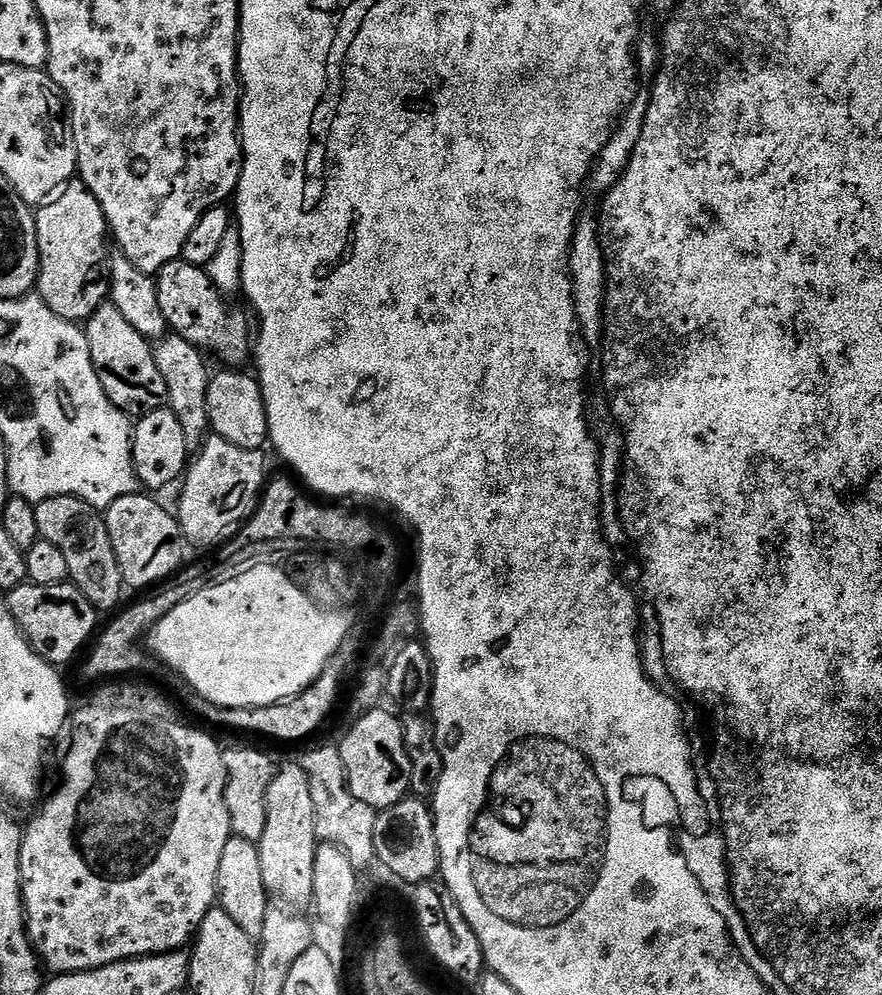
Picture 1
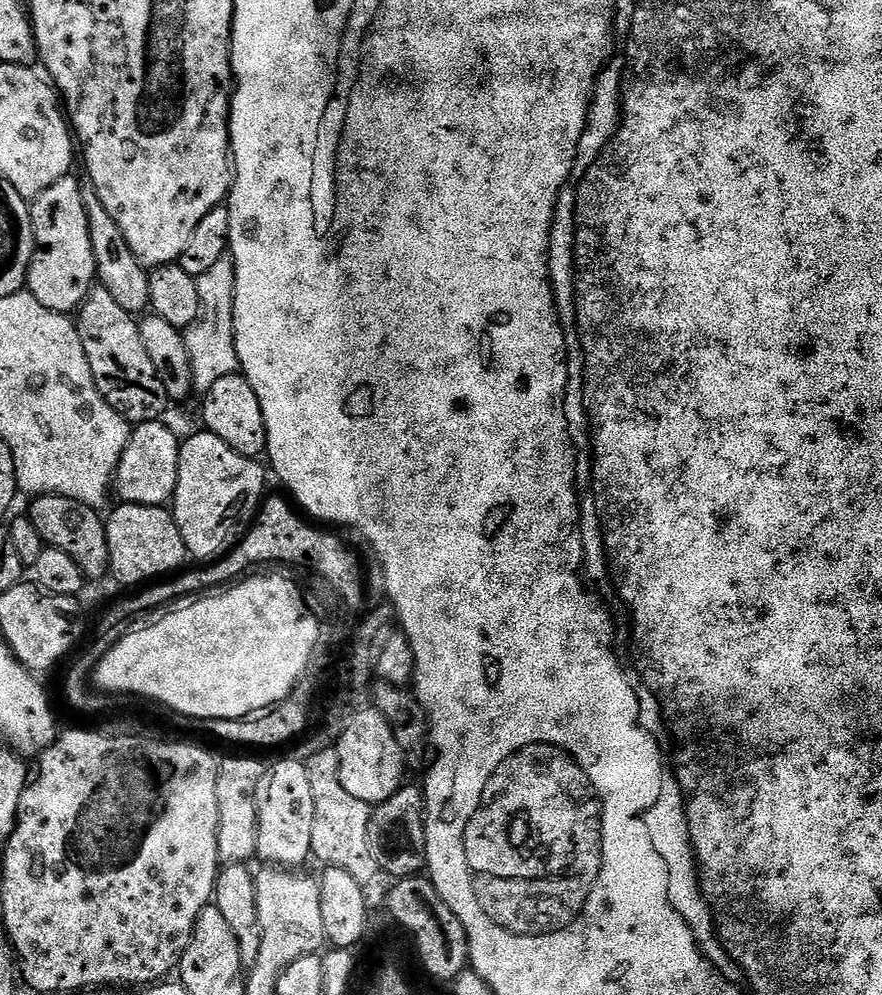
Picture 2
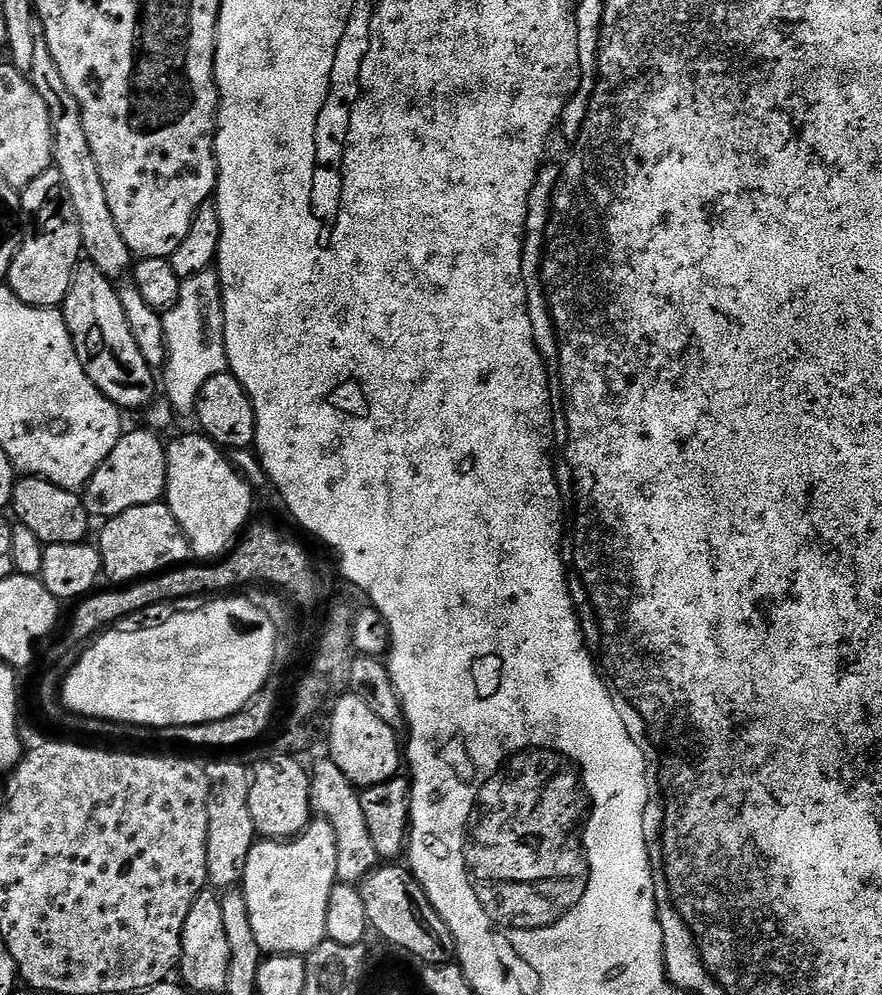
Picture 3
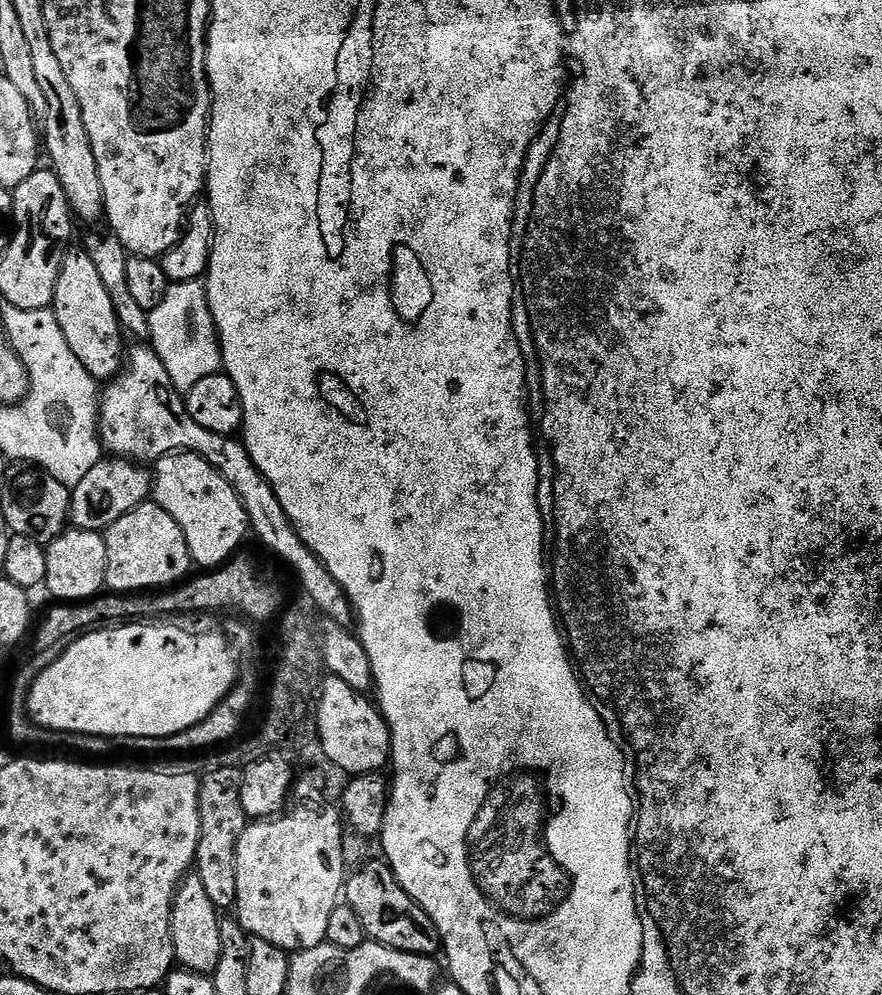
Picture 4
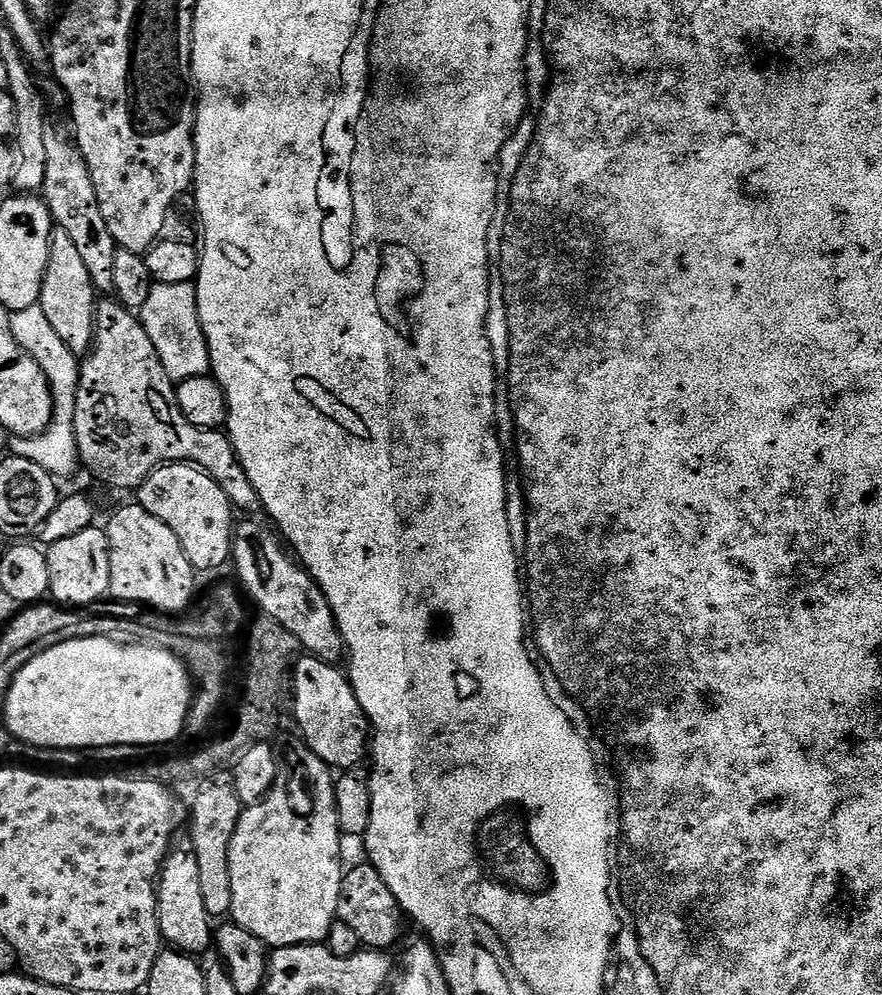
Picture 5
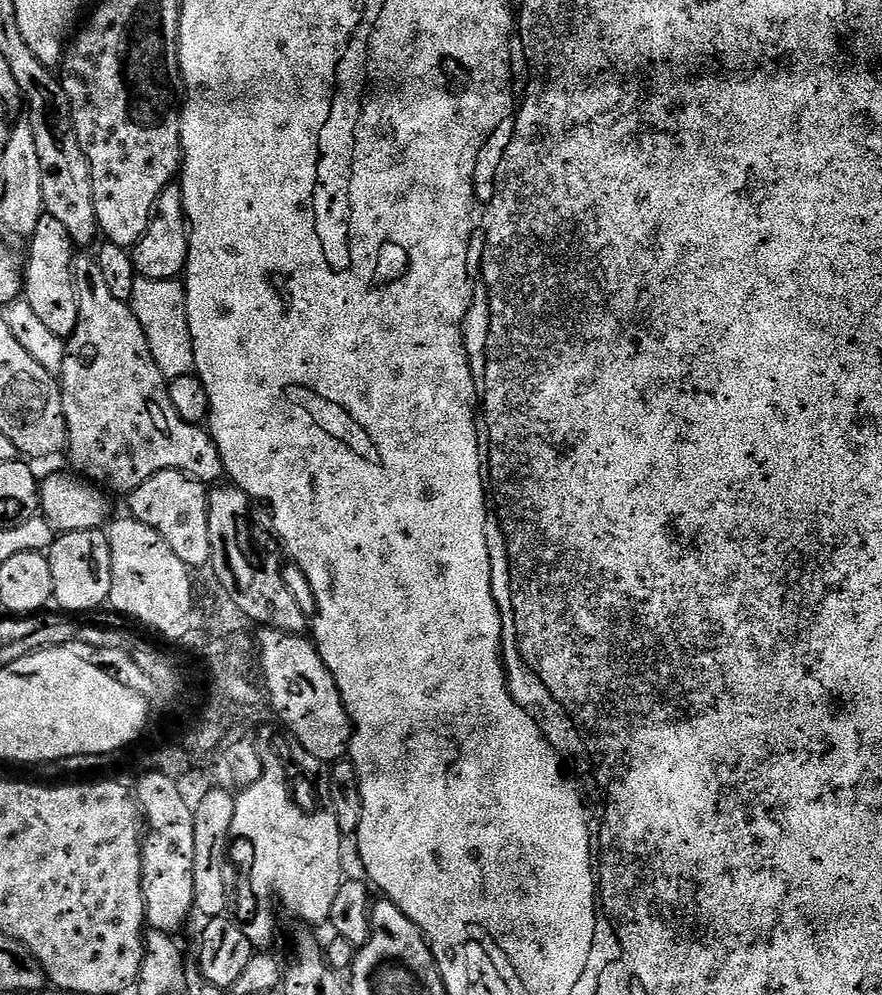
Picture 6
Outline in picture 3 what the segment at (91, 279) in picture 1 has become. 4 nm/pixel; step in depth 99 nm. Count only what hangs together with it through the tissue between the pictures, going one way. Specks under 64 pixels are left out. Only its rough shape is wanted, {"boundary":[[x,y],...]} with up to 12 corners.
{"boundary":[[55,166],[19,193],[6,286],[60,308],[82,260],[70,190]]}

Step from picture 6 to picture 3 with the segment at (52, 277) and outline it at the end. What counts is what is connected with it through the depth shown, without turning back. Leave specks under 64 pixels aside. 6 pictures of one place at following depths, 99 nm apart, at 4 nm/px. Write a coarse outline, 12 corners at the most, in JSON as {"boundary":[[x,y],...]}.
{"boundary":[[77,264],[62,305],[78,362],[117,408],[144,410],[158,376],[117,285]]}

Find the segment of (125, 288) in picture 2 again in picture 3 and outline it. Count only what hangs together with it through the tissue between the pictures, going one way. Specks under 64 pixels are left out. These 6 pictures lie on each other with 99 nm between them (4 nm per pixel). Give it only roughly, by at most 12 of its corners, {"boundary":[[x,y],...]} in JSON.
{"boundary":[[46,46],[26,73],[52,123],[52,162],[70,190],[87,263],[117,278],[134,264],[98,162]]}

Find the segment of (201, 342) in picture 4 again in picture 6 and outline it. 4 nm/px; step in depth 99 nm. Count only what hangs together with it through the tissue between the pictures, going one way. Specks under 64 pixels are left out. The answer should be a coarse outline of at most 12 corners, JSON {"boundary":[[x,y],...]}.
{"boundary":[[134,282],[132,312],[168,380],[195,369],[184,285]]}

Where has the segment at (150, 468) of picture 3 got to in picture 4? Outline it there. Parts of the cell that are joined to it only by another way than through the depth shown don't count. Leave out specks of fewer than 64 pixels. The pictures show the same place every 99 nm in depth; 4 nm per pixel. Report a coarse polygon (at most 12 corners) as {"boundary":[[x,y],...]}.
{"boundary":[[101,458],[72,489],[71,527],[103,533],[152,495],[143,463]]}

